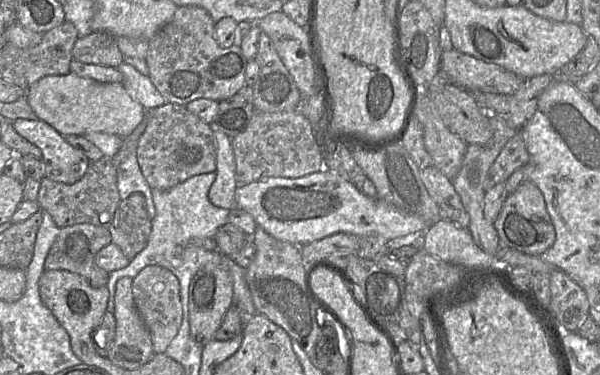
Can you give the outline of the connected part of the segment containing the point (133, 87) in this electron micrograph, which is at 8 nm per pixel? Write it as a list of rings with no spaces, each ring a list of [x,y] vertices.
[[[122,62],[117,68],[122,74],[122,85],[127,93],[145,110],[168,103],[152,84],[150,78],[141,74],[132,65]]]

